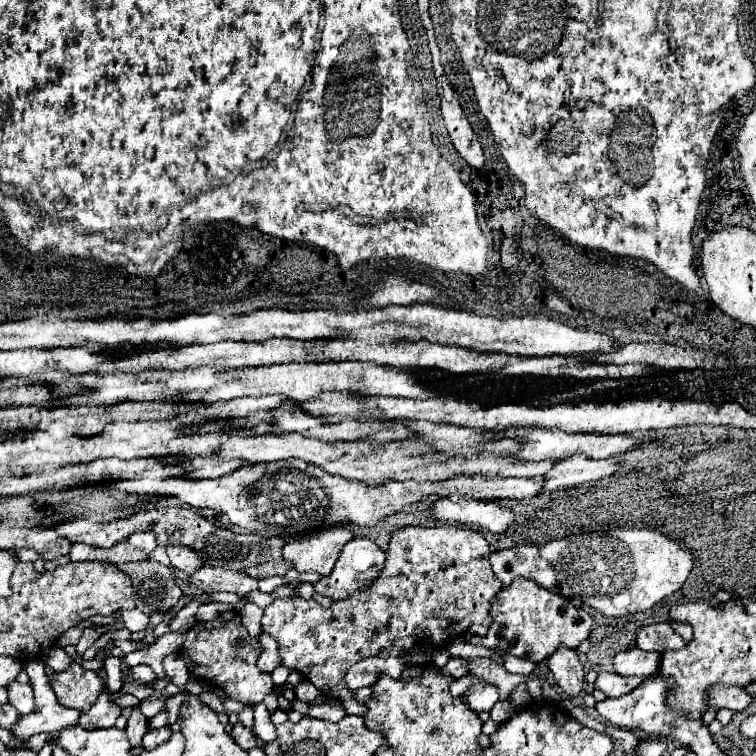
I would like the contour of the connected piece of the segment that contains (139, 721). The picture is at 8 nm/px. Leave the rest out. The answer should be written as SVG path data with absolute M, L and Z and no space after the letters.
M135 705L135 709L133 709L131 717L127 719L127 727L125 727L125 731L127 731L129 741L131 741L131 745L133 745L133 747L141 743L141 739L143 739L145 731L147 731L147 717L141 713L139 705Z

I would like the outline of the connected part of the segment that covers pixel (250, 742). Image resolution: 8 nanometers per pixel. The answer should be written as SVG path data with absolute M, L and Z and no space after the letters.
M235 723L233 731L231 731L231 737L233 737L235 743L239 743L245 751L257 747L257 737L255 737L249 729L243 727L243 723Z

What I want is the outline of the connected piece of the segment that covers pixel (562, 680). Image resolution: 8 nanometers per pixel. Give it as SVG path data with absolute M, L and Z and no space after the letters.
M561 645L549 659L547 659L547 667L551 669L557 685L569 693L571 697L577 697L583 689L583 663L577 655L577 651L571 651L569 647Z

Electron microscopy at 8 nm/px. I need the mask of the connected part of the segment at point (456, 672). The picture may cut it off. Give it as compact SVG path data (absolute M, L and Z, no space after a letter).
M453 657L453 659L449 659L449 663L441 669L441 667L435 667L435 665L429 665L429 669L435 669L435 671L439 671L443 677L461 677L461 675L465 675L465 673L469 673L469 667L467 667L467 661L465 659L457 659L457 657Z

